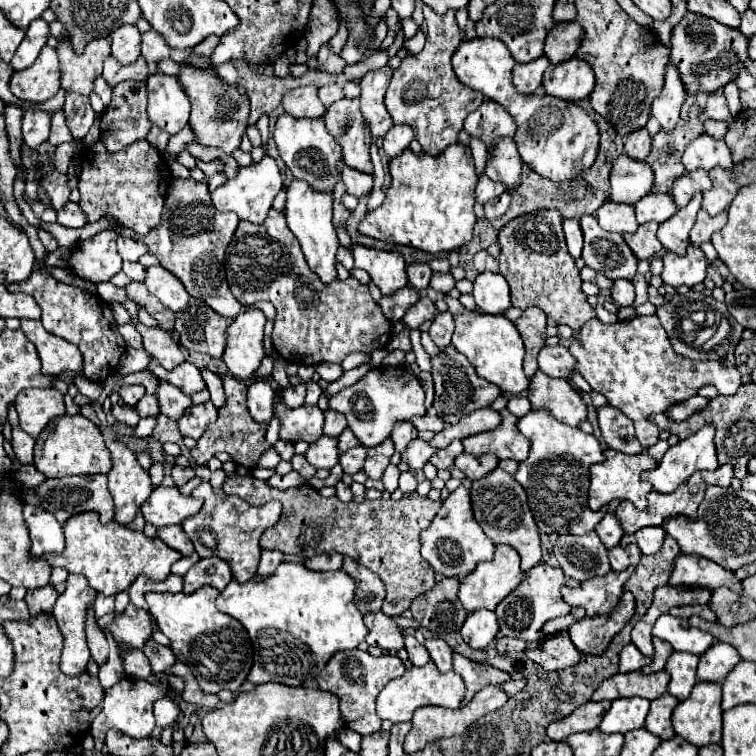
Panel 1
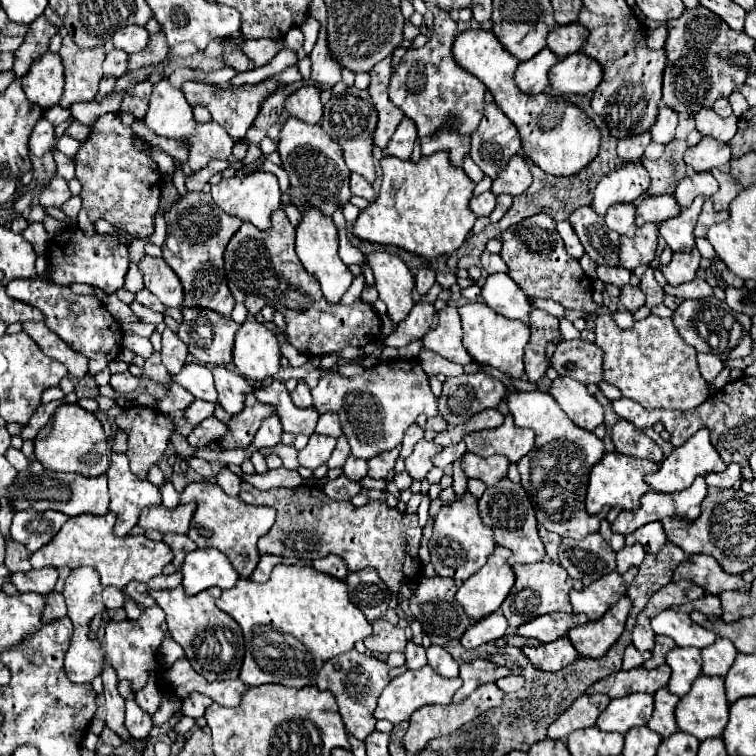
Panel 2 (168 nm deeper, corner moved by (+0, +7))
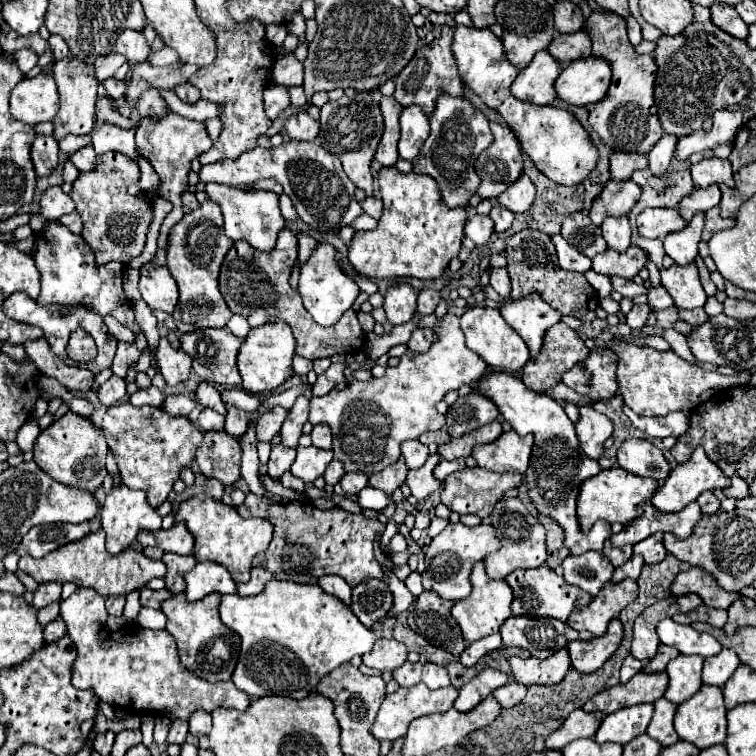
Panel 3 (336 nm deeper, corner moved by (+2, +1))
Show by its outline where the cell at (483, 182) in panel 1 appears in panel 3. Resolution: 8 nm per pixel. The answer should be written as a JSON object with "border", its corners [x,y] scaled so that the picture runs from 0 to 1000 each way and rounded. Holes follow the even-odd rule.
{"border":[[[630,284],[627,290],[622,290],[622,292],[616,295],[614,308],[616,308],[616,313],[622,313],[630,324],[640,327],[640,324],[646,324],[648,311],[653,308],[653,295],[651,295],[648,287]]]}

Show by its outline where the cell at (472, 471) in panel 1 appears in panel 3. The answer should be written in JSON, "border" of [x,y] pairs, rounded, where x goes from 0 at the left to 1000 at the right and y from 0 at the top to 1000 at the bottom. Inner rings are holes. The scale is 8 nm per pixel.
{"border":[[[616,618],[614,623],[598,626],[587,636],[587,647],[585,647],[582,663],[593,673],[598,673],[598,676],[603,676],[608,681],[624,679],[624,681],[632,681],[632,684],[643,687],[651,679],[656,663],[667,655],[667,649],[677,647],[677,644],[688,644],[688,642],[690,642],[690,628],[688,626],[677,626],[677,623],[672,623],[672,626],[653,626],[653,623],[643,623],[638,618],[627,618],[627,620]]]}

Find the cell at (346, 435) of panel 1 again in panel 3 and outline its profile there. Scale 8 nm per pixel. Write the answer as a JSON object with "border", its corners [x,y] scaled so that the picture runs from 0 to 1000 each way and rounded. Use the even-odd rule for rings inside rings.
{"border":[[[442,607],[442,610],[434,615],[434,620],[431,620],[431,626],[429,626],[429,634],[431,634],[434,642],[444,642],[444,639],[452,634],[452,628],[455,628],[455,618],[452,618],[450,610]]]}

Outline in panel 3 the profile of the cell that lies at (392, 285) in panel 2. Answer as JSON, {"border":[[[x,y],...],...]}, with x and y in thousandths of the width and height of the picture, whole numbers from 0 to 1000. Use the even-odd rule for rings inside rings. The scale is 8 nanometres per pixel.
{"border":[[[537,374],[516,380],[508,393],[508,411],[513,425],[519,430],[540,427],[550,414],[550,393],[553,388]]]}

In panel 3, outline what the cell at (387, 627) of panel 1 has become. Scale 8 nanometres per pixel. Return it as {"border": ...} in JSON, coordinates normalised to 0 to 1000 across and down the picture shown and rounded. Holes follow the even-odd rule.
{"border":[[[500,845],[492,864],[479,869],[479,877],[497,888],[521,888],[537,874],[537,853],[524,845]]]}

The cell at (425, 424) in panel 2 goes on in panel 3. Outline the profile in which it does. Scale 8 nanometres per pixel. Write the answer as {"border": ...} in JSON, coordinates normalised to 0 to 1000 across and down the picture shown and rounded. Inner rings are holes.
{"border":[[[582,567],[582,570],[574,570],[574,573],[558,575],[558,578],[556,578],[556,586],[561,586],[561,589],[569,589],[569,586],[587,589],[587,586],[593,586],[595,581],[598,581],[598,578],[593,575],[593,570],[590,570],[590,567]]]}

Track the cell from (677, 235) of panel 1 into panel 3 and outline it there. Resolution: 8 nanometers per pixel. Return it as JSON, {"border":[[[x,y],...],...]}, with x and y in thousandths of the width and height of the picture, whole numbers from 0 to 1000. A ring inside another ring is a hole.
{"border":[[[921,282],[918,290],[889,311],[878,313],[878,332],[894,351],[913,351],[923,340],[923,321],[931,303],[931,282]]]}

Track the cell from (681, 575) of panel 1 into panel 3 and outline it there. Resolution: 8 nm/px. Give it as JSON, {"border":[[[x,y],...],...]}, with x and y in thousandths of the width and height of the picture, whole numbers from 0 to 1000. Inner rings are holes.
{"border":[[[915,750],[907,758],[899,758],[894,763],[894,769],[889,771],[892,790],[902,790],[910,784],[921,784],[923,790],[929,790],[931,800],[947,803],[947,806],[963,806],[974,792],[981,792],[979,784],[958,782],[947,771],[947,766],[942,766],[942,761],[937,761],[934,755],[923,753],[923,750]]]}

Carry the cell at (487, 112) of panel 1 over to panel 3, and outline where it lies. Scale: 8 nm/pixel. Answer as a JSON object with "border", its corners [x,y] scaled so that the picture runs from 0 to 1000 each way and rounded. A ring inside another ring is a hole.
{"border":[[[648,163],[648,168],[653,176],[653,189],[630,213],[630,229],[638,239],[632,258],[656,263],[690,231],[693,213],[683,179],[659,163]]]}

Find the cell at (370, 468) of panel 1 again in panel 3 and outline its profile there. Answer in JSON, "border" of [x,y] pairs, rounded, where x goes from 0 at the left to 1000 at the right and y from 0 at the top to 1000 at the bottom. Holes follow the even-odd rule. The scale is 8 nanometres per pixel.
{"border":[[[529,604],[529,610],[519,618],[511,618],[508,623],[503,623],[500,628],[492,628],[489,631],[489,644],[497,644],[497,647],[505,647],[508,652],[521,652],[524,647],[529,647],[537,636],[537,626],[540,626],[540,618],[534,612],[534,607]]]}

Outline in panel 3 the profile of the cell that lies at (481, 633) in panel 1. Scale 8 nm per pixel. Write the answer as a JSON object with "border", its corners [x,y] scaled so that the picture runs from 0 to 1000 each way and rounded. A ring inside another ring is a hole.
{"border":[[[656,837],[656,840],[646,840],[646,843],[640,843],[640,845],[630,848],[630,851],[622,851],[622,853],[614,858],[614,864],[608,866],[608,877],[611,877],[614,882],[627,882],[640,866],[646,866],[646,864],[653,861],[653,858],[659,858],[661,853],[664,853],[664,845],[661,845],[659,837]]]}

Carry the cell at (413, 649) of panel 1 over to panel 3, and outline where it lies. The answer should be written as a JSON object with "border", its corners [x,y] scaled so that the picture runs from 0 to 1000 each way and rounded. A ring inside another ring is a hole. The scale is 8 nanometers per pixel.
{"border":[[[534,877],[529,885],[524,885],[519,890],[521,901],[529,906],[529,909],[548,909],[556,903],[556,896],[558,896],[558,880],[556,877]]]}

